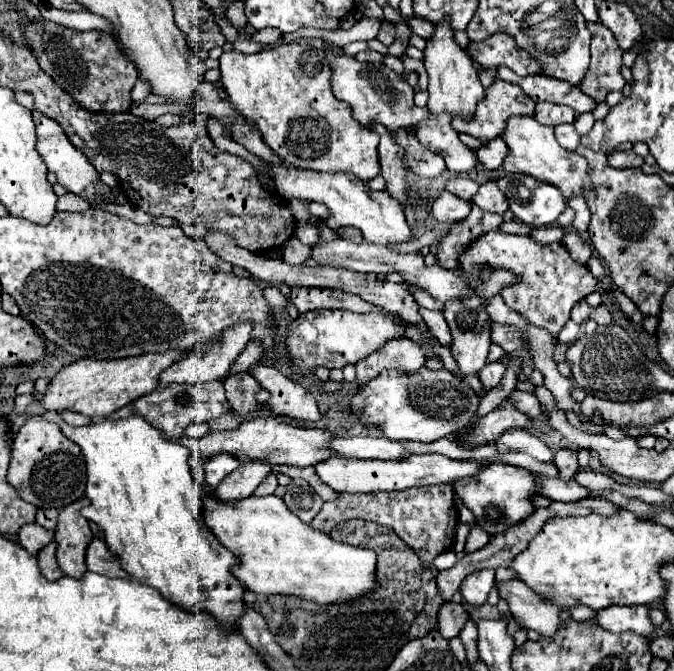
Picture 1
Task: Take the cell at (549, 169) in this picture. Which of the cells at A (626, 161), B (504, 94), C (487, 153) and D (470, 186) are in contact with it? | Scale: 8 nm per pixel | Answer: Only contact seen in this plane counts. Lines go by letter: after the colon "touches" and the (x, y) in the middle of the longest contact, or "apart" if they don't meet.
A: apart
B: touches (509, 117)
C: touches (507, 147)
D: apart

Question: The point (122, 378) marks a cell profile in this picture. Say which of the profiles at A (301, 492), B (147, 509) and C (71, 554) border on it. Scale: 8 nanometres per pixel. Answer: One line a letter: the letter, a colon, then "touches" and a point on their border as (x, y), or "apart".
A: apart
B: touches (100, 418)
C: apart

